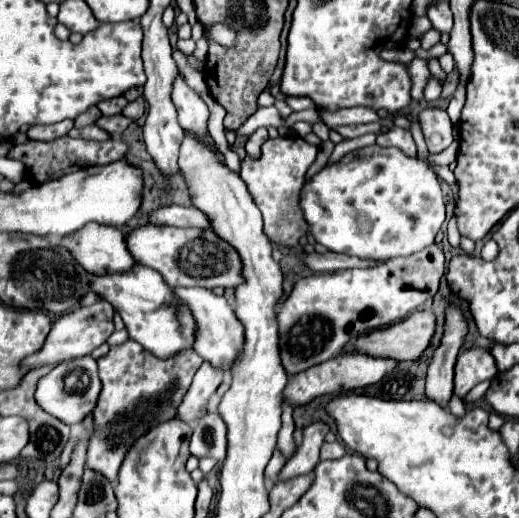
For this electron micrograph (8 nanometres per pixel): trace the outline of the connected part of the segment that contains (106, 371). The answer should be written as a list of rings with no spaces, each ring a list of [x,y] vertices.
[[[134,340],[112,346],[110,352],[98,360],[102,392],[92,410],[94,434],[90,436],[86,454],[88,466],[114,482],[134,440],[144,436],[144,432],[152,430],[156,424],[176,418],[176,410],[202,362],[204,360],[190,348],[184,348],[184,352],[180,352],[180,356],[172,356],[172,360],[160,360]]]

